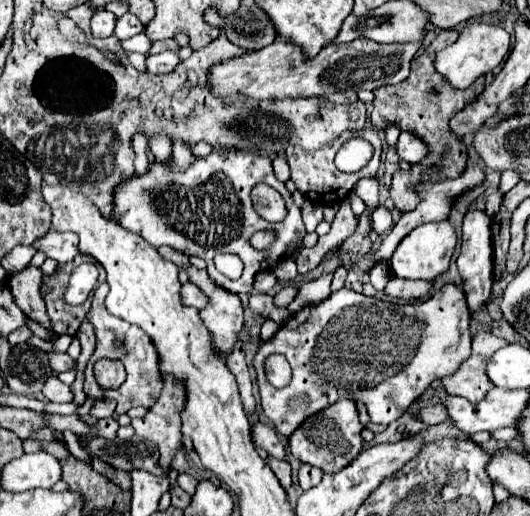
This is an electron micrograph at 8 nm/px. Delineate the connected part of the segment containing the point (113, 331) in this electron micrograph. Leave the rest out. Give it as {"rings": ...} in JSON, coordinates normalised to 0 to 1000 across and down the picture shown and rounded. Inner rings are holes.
{"rings":[[[192,554],[185,558],[185,566],[177,570],[174,578],[174,601],[170,609],[162,612],[174,632],[177,632],[177,643],[181,643],[181,678],[177,686],[170,690],[170,702],[162,709],[162,740],[158,740],[158,760],[162,767],[174,767],[174,771],[211,771],[219,775],[219,795],[223,802],[234,802],[242,798],[245,791],[253,787],[272,787],[272,791],[283,791],[294,783],[302,760],[306,760],[306,725],[298,717],[298,690],[294,690],[294,674],[287,667],[287,659],[257,632],[249,628],[226,628],[226,616],[211,612],[200,597],[196,597],[196,578],[200,578],[204,566],[192,566]],[[189,694],[219,694],[226,698],[234,709],[238,709],[238,736],[226,752],[219,756],[204,756],[204,752],[192,752],[181,736],[177,736],[177,725],[174,725],[174,705]]]}

